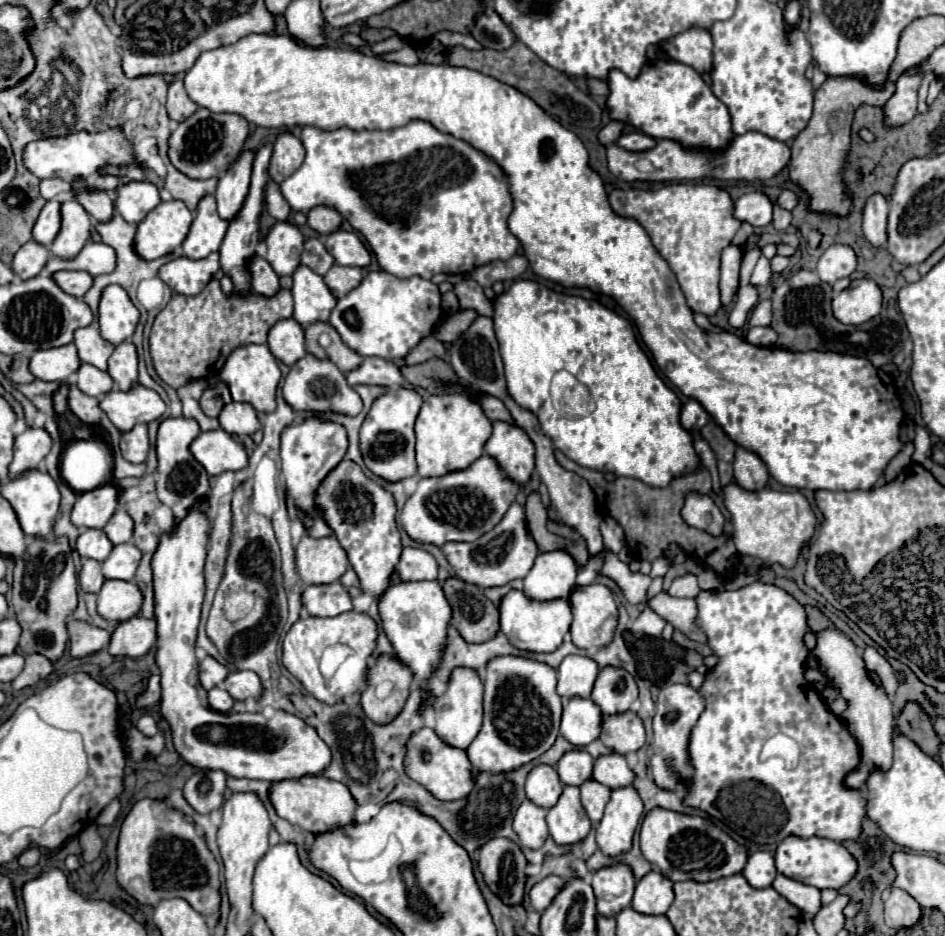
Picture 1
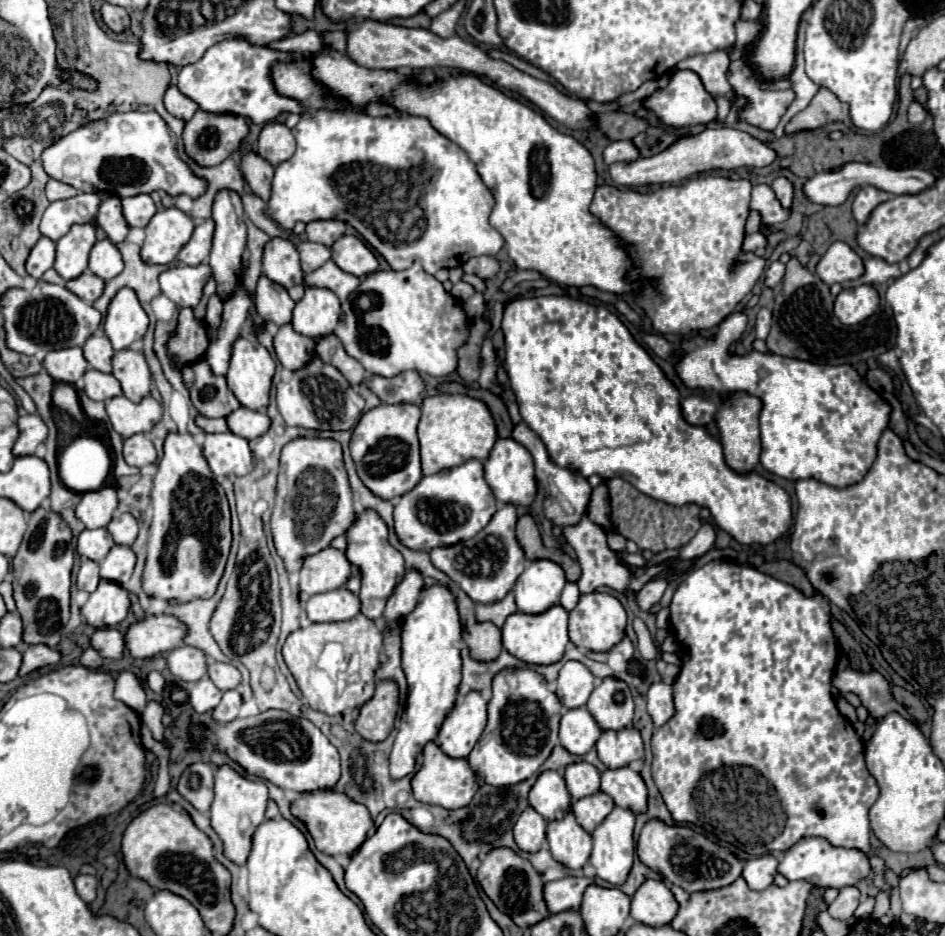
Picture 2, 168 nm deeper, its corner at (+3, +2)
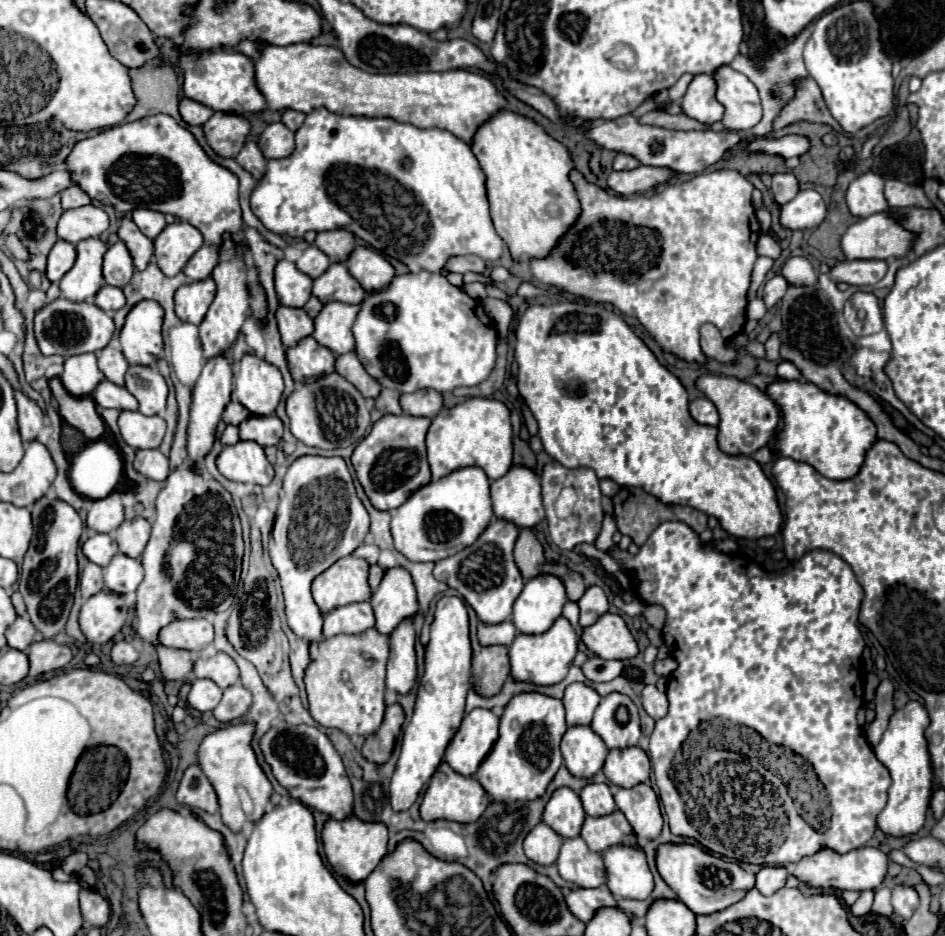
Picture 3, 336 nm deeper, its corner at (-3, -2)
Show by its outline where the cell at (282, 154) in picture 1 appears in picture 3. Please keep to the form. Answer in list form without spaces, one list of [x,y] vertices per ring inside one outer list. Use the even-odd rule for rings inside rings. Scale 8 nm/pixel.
[[[282,122],[278,124],[268,124],[266,130],[262,132],[258,146],[262,150],[262,154],[268,160],[274,158],[288,158],[294,148],[296,148],[296,140],[294,140],[294,132],[288,130]]]

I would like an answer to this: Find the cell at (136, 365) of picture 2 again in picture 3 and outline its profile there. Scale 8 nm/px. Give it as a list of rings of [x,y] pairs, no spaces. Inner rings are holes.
[[[130,364],[126,372],[126,390],[138,400],[140,412],[146,416],[160,414],[166,406],[168,386],[162,374],[152,366]]]

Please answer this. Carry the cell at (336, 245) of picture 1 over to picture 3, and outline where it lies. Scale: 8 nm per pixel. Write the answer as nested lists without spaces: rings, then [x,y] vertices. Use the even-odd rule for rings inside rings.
[[[356,246],[350,252],[346,268],[366,292],[376,292],[376,288],[384,288],[384,284],[388,284],[388,280],[392,280],[394,276],[392,264],[366,246]]]

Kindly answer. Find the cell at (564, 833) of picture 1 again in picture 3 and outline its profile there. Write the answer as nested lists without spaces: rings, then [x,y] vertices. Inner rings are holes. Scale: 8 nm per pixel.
[[[580,836],[566,838],[562,842],[556,866],[564,880],[582,888],[596,888],[606,882],[602,856],[598,852],[592,852]]]

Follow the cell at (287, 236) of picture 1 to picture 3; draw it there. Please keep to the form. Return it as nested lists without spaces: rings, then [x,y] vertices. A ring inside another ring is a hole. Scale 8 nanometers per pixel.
[[[280,260],[274,268],[274,282],[276,282],[278,300],[284,306],[302,308],[310,298],[312,278],[304,276],[304,272],[300,272],[294,262]]]

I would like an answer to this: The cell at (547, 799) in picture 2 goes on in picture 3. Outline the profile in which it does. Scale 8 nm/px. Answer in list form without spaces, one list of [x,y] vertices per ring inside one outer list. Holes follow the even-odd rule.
[[[560,786],[552,792],[550,800],[544,806],[542,820],[562,838],[572,838],[580,834],[584,822],[584,808],[574,790]]]

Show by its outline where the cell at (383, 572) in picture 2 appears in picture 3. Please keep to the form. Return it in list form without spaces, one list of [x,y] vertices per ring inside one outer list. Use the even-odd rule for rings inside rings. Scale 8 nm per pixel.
[[[402,566],[388,568],[370,604],[376,616],[376,630],[382,634],[390,634],[400,620],[414,616],[418,612],[418,600],[408,570]]]

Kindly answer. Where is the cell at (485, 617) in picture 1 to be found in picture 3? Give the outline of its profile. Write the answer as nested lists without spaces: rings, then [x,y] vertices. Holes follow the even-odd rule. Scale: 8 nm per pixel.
[[[470,608],[470,640],[472,640],[472,672],[474,688],[482,696],[500,692],[506,676],[510,674],[510,658],[506,646],[482,646],[476,638],[476,612]]]

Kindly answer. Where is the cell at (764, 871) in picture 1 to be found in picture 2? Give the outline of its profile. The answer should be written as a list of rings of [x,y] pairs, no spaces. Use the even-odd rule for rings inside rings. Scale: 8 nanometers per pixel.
[[[772,854],[750,858],[744,862],[742,878],[752,890],[764,890],[774,882],[774,876],[778,874],[776,866],[778,866],[778,860]]]

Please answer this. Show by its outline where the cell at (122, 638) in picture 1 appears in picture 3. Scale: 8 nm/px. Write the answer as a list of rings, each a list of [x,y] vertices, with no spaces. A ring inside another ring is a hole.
[[[204,618],[196,620],[174,620],[164,626],[158,634],[158,642],[168,648],[184,648],[190,652],[198,652],[204,644],[212,642],[214,628],[212,622]]]

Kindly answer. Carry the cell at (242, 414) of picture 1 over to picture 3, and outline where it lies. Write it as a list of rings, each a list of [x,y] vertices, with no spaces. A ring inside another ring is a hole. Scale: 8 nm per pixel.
[[[276,414],[250,416],[238,428],[240,440],[252,440],[260,446],[274,446],[282,438],[282,422]]]

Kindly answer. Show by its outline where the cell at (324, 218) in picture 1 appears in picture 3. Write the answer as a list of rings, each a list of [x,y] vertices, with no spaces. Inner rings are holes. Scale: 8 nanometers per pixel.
[[[328,230],[320,232],[314,242],[332,262],[346,262],[348,252],[354,248],[354,234],[348,230]]]

